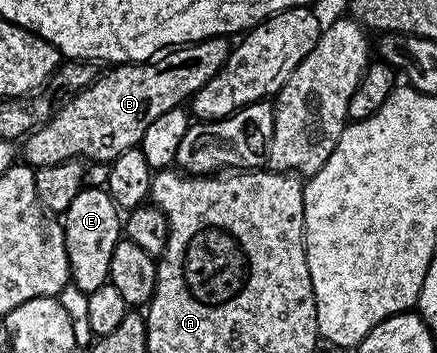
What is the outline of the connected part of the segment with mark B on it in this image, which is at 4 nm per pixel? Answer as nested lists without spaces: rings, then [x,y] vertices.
[[[226,36],[211,37],[207,41],[197,41],[193,45],[180,45],[162,55],[156,56],[150,61],[142,63],[119,63],[107,74],[96,76],[95,82],[85,91],[81,91],[73,99],[69,99],[64,105],[59,106],[45,124],[38,129],[32,129],[21,141],[21,157],[26,164],[32,167],[49,167],[57,163],[86,159],[92,161],[115,160],[117,155],[136,148],[139,141],[145,135],[145,127],[153,123],[153,119],[165,115],[165,111],[173,111],[184,103],[190,102],[217,71],[229,59],[233,45]]]

